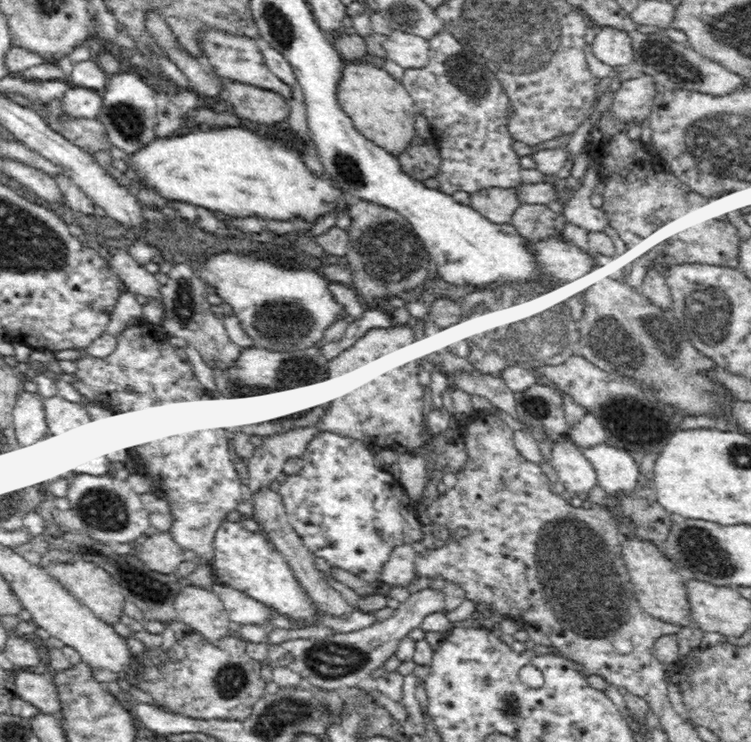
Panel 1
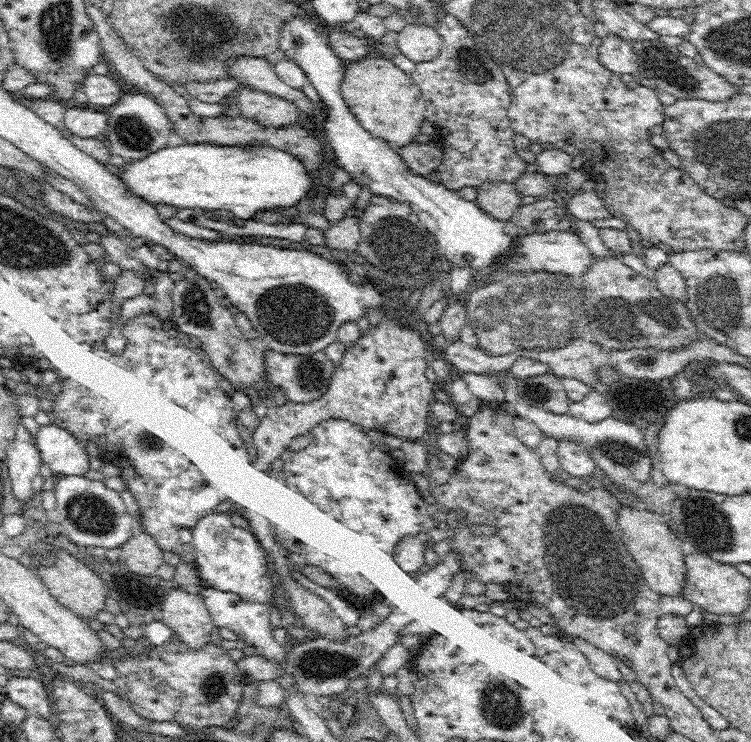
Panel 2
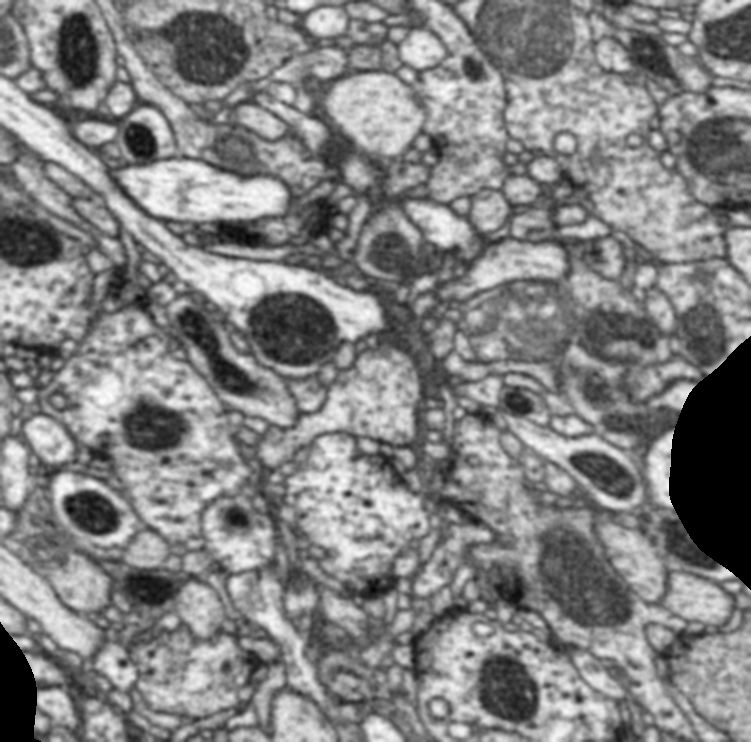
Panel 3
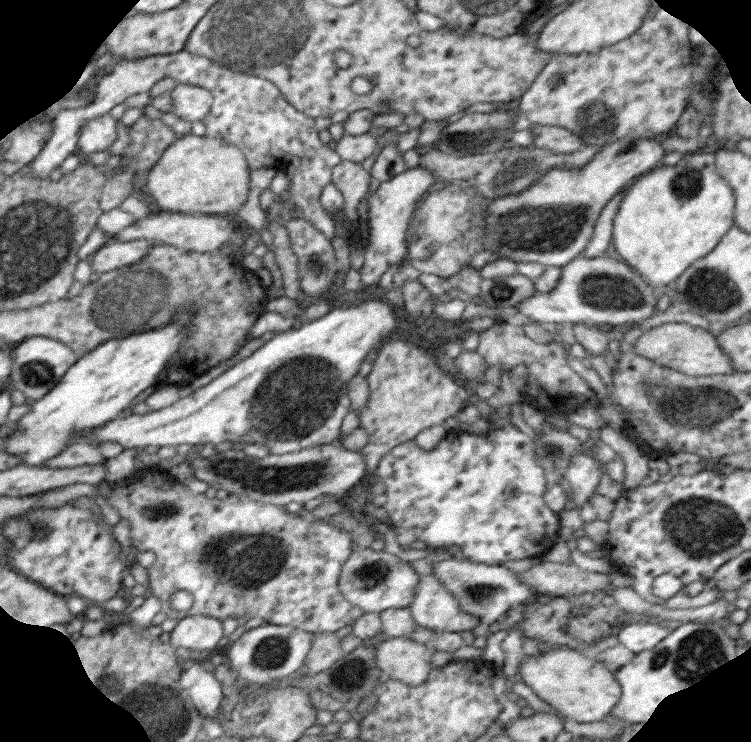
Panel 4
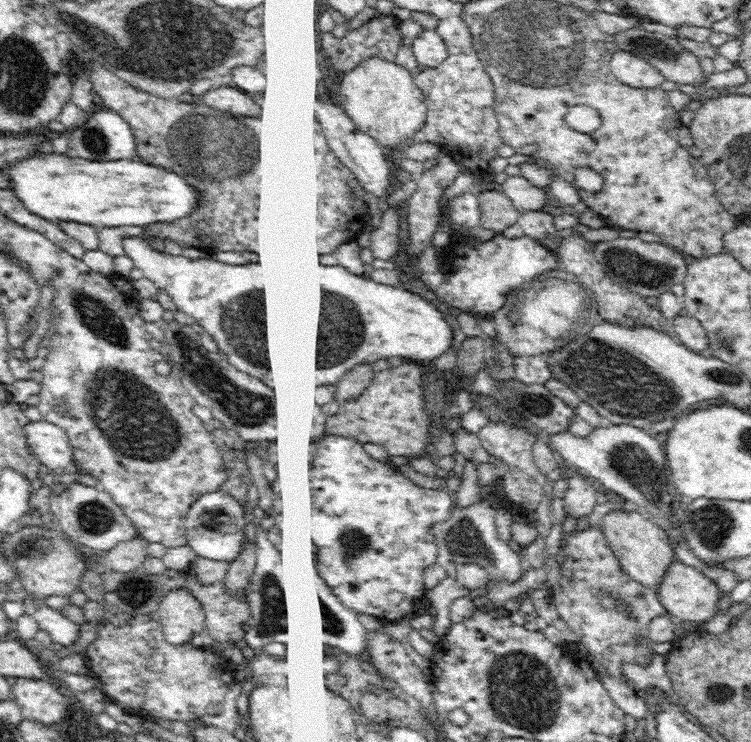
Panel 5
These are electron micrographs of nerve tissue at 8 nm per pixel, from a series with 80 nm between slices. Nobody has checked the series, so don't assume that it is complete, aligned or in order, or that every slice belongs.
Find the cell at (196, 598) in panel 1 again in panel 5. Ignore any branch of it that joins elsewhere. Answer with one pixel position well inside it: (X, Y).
(182, 617)

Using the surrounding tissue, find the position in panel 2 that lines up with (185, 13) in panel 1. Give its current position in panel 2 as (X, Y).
(196, 28)

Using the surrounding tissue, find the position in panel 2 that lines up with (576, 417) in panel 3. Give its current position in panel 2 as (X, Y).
(592, 401)

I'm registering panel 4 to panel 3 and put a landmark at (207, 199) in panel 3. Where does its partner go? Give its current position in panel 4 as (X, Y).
(136, 362)

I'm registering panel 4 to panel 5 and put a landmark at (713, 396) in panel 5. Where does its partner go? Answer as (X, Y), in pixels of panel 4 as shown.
(624, 177)

